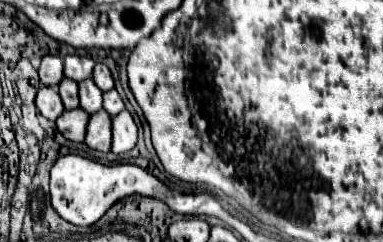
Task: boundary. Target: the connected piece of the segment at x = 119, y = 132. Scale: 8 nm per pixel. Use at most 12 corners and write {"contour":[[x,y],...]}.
{"contour":[[128,110],[112,118],[112,152],[136,146],[138,126]]}

